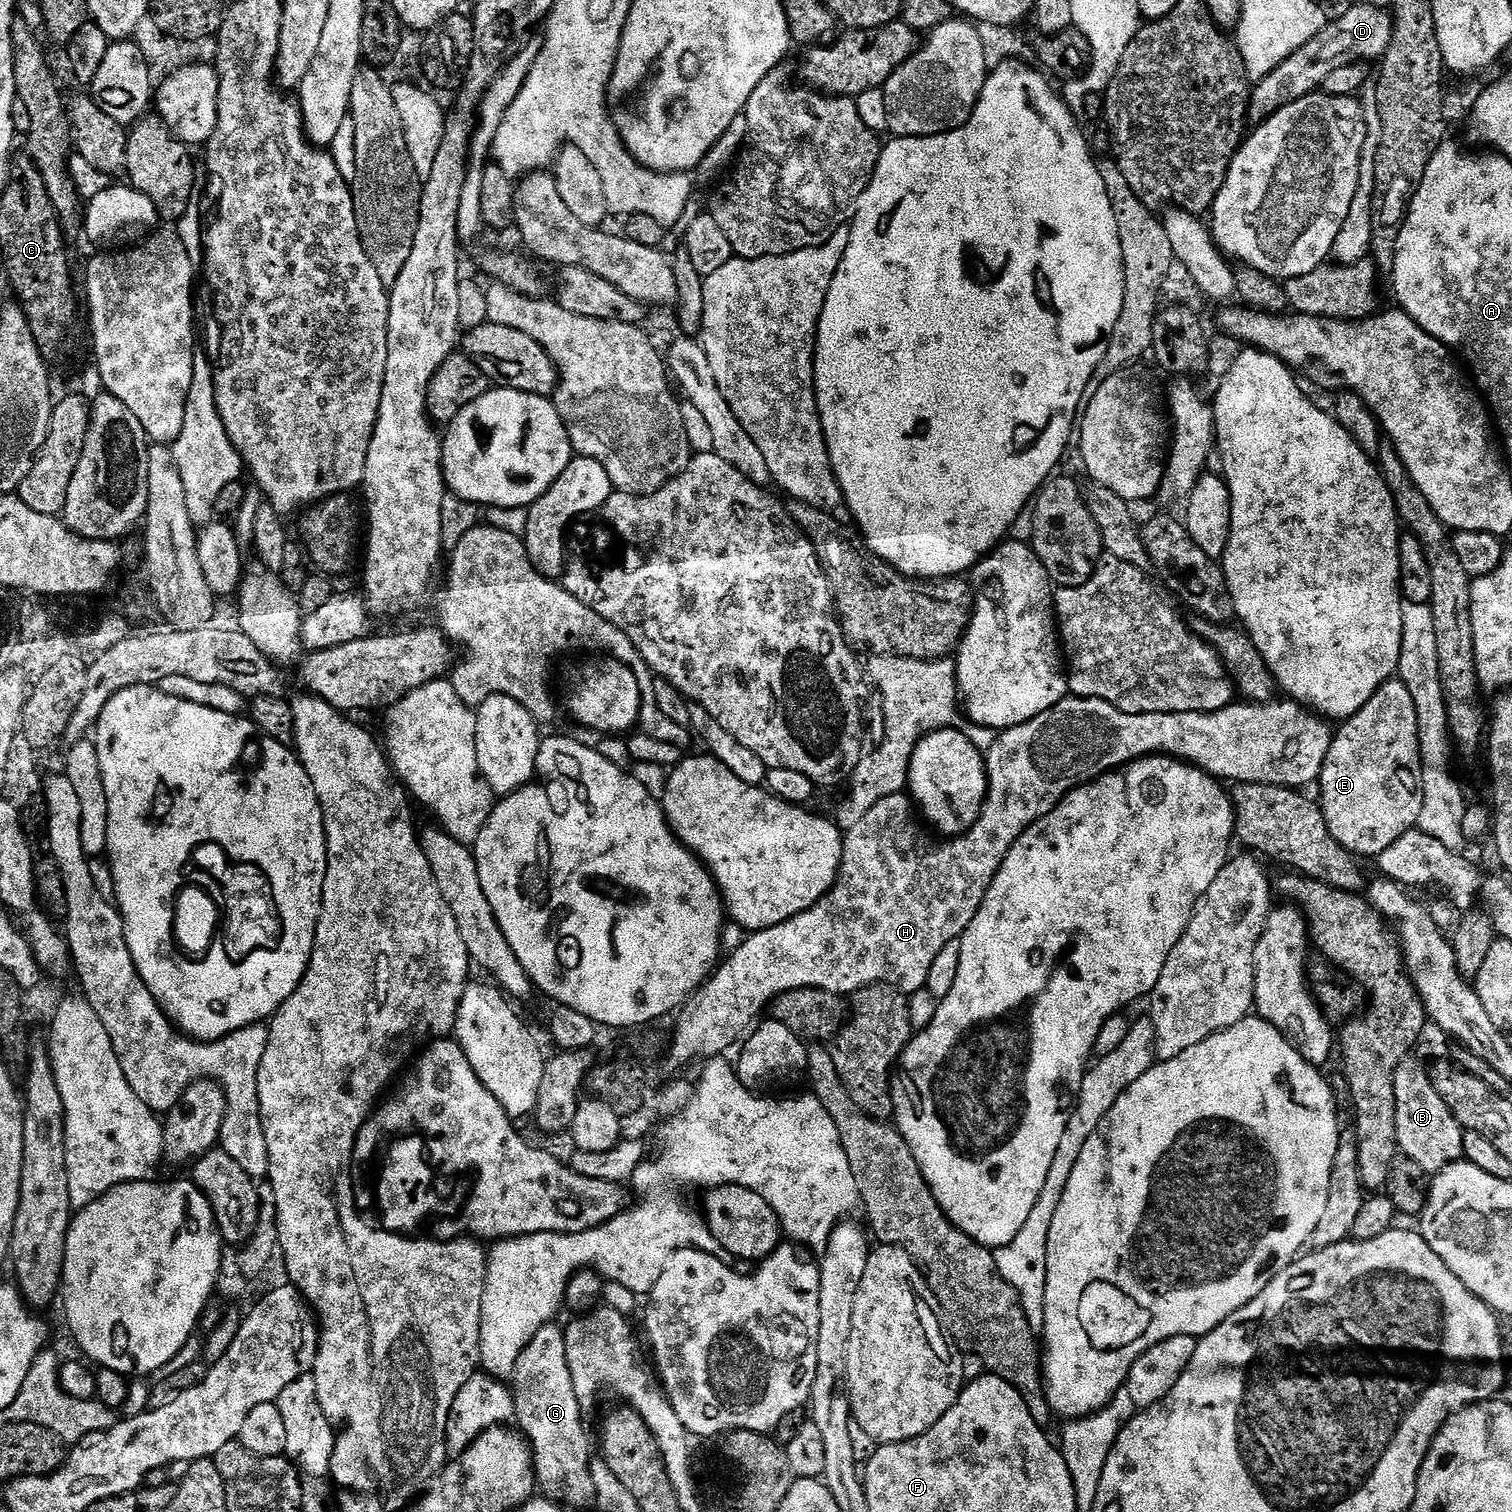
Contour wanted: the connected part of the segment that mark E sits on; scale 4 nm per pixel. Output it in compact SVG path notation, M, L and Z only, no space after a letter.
M1393 678L1341 728L1318 781L1318 803L1330 834L1343 848L1360 858L1377 858L1419 822L1423 794L1418 710L1410 690Z

